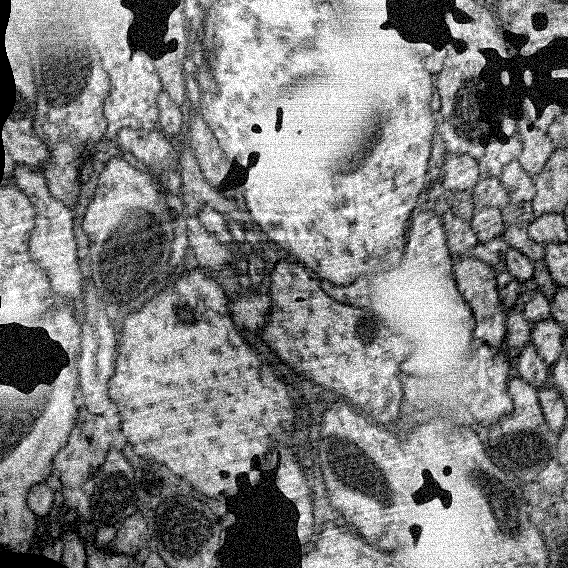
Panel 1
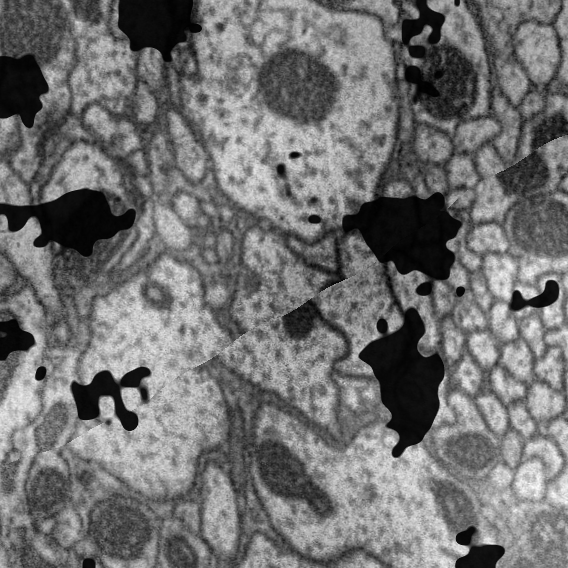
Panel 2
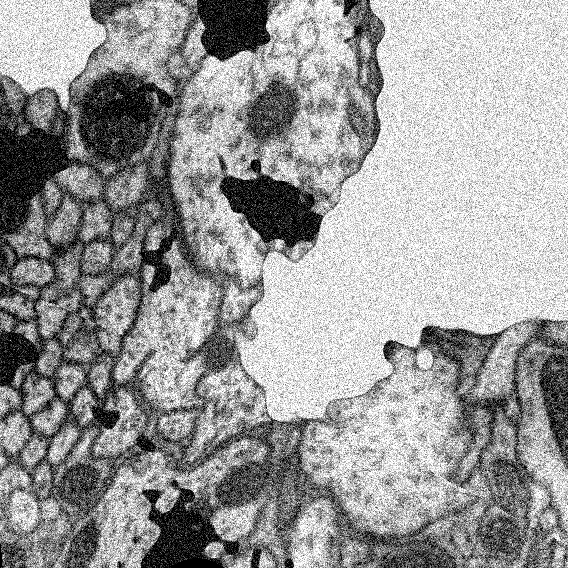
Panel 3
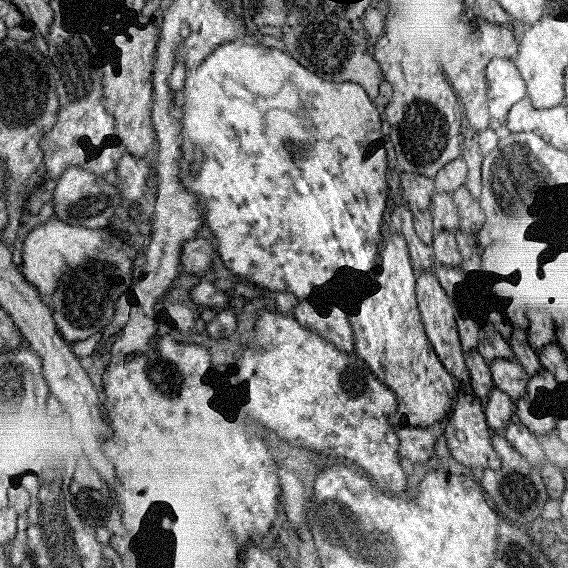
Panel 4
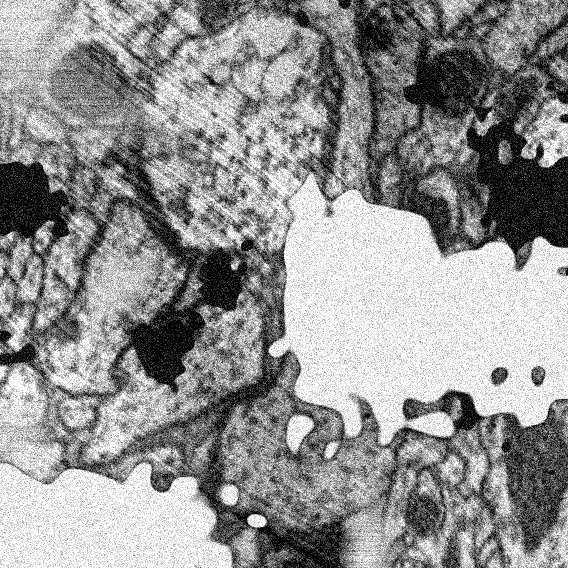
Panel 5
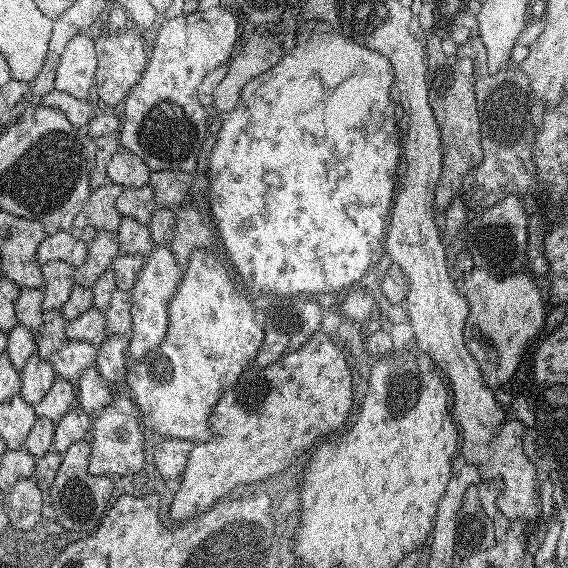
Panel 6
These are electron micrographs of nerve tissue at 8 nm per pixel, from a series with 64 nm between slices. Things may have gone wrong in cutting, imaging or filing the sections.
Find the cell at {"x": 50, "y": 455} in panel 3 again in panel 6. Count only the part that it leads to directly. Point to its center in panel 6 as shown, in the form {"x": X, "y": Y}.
{"x": 76, "y": 425}

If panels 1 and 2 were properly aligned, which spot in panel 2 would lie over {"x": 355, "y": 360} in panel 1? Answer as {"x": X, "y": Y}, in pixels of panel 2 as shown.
{"x": 284, "y": 348}

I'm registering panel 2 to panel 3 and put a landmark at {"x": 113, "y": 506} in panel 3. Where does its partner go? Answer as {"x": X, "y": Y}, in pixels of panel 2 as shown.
{"x": 428, "y": 481}

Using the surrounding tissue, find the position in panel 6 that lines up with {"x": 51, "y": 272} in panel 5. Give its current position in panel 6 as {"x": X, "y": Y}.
{"x": 140, "y": 312}

